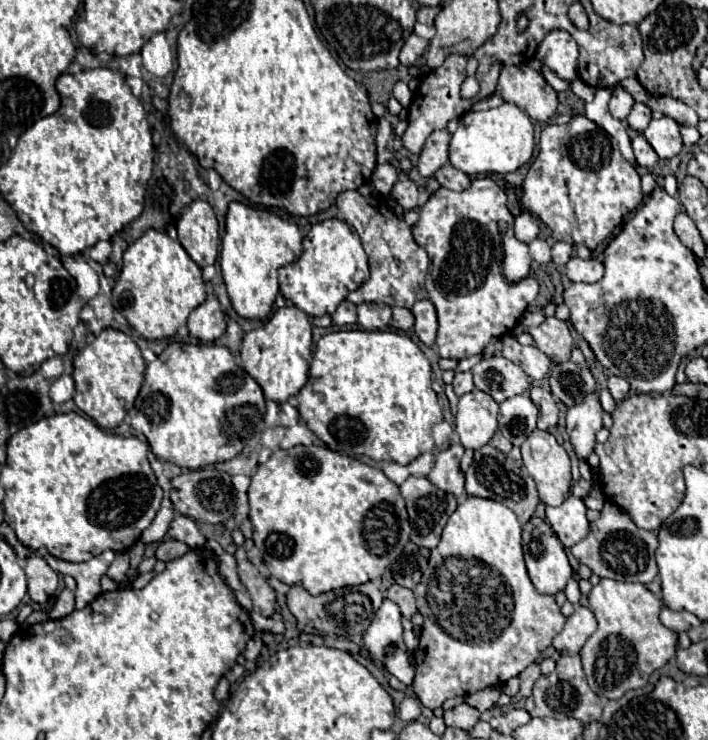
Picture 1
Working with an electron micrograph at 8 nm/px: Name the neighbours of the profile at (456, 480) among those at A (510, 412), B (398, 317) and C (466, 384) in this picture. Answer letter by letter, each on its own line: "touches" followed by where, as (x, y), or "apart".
A: apart
B: apart
C: apart

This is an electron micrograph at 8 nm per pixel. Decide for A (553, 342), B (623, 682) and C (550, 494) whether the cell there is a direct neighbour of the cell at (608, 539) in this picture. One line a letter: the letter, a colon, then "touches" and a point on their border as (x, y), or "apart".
A: apart
B: touches (624, 580)
C: apart

